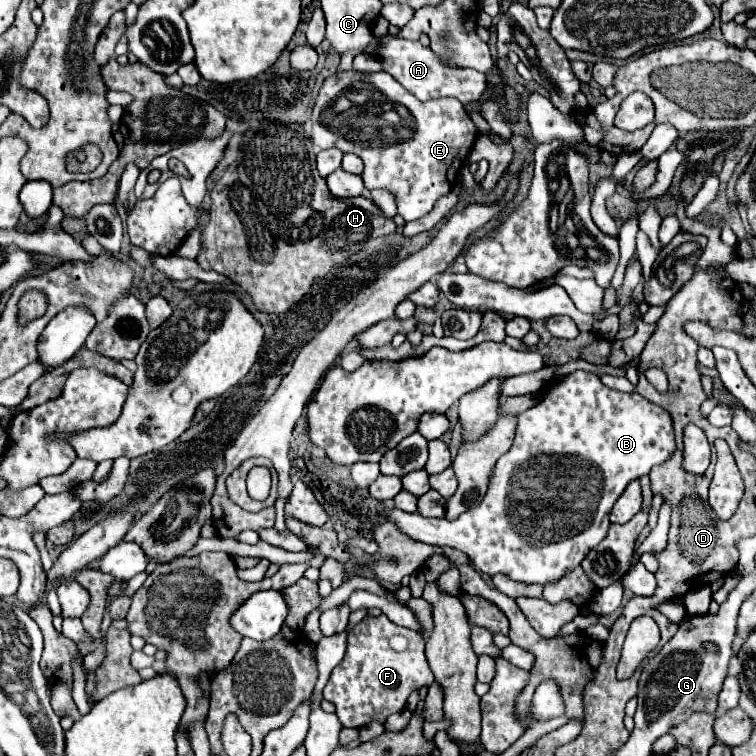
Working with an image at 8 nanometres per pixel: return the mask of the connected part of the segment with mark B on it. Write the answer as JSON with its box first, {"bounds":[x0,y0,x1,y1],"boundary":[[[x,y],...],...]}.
{"bounds":[386,370,674,584],"boundary":[[[576,370],[548,384],[544,400],[518,416],[514,444],[498,460],[490,488],[476,508],[470,508],[456,520],[424,518],[398,508],[388,512],[386,518],[394,520],[414,540],[464,552],[482,574],[506,574],[526,584],[548,584],[580,566],[588,550],[604,540],[610,526],[608,514],[624,488],[648,474],[654,464],[666,462],[672,452],[674,430],[668,412],[644,400],[638,392],[616,392],[604,386],[596,374]]]}

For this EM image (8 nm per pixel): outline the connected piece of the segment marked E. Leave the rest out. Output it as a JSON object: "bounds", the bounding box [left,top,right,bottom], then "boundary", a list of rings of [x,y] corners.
{"bounds":[310,72,478,222],"boundary":[[[336,72],[322,84],[316,104],[312,108],[312,134],[310,140],[318,148],[338,148],[342,152],[352,152],[364,160],[364,184],[366,190],[386,188],[396,194],[398,214],[406,222],[426,216],[436,200],[448,196],[458,182],[460,170],[468,160],[470,148],[478,136],[476,124],[466,114],[466,108],[456,98],[438,98],[420,102],[408,90],[402,88],[388,72]]]}

